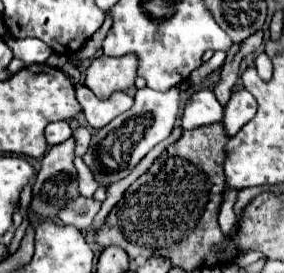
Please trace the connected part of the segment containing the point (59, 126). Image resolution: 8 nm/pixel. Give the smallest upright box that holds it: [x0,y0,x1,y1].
[45,121,73,145]

